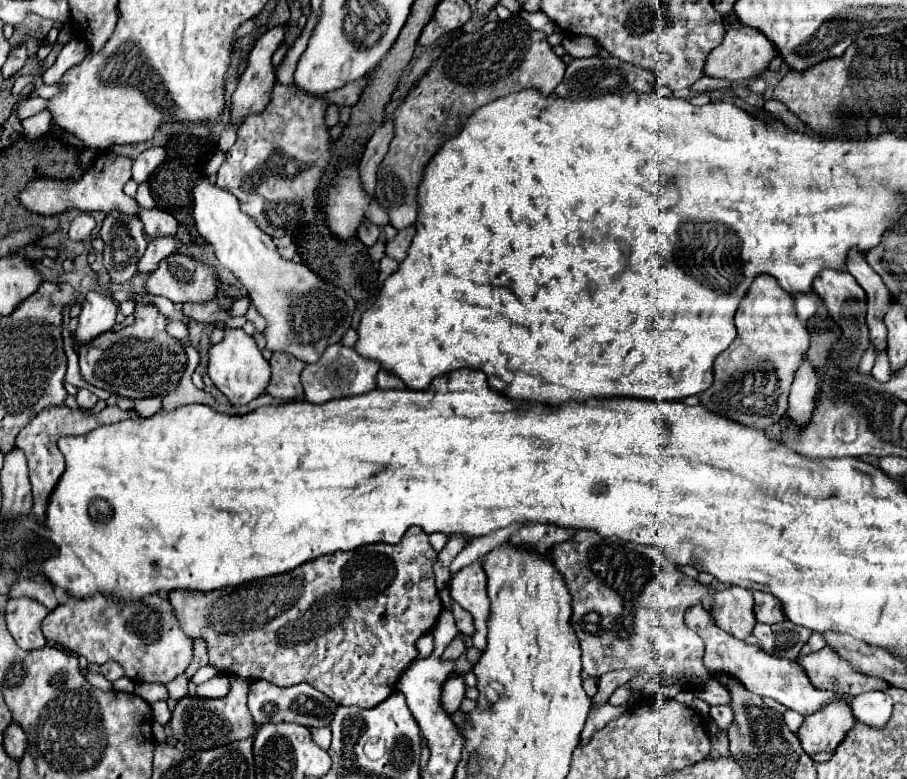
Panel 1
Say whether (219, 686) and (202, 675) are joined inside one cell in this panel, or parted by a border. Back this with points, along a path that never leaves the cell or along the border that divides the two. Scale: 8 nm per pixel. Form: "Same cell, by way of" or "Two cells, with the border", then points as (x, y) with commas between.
Two cells, with the border (197, 685), (202, 684), (203, 682), (206, 682), (207, 680), (214, 678), (215, 676), (224, 674)

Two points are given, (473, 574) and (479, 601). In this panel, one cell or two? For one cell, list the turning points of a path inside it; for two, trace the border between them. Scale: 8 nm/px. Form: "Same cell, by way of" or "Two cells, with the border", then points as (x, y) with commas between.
Same cell, by way of (470, 590)

